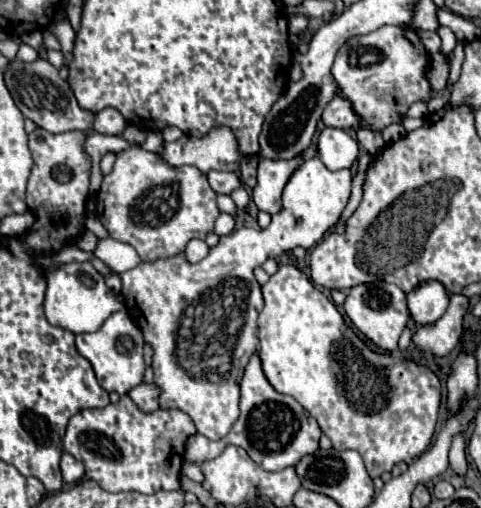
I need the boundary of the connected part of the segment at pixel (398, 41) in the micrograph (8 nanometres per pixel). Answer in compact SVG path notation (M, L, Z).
M380 27L362 37L350 37L336 53L332 75L340 87L338 95L348 97L356 105L356 113L364 117L364 125L378 131L400 121L400 113L412 103L436 97L426 79L428 61L428 51L416 31L408 27Z

